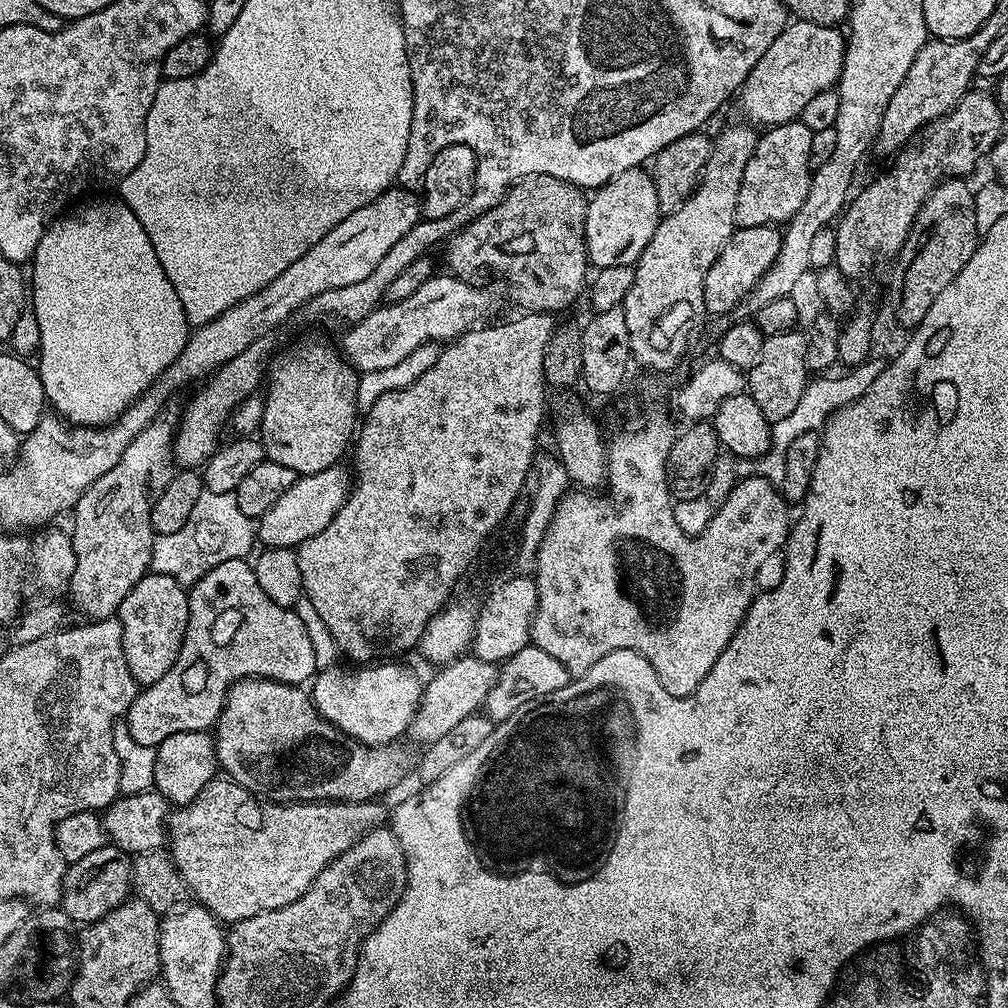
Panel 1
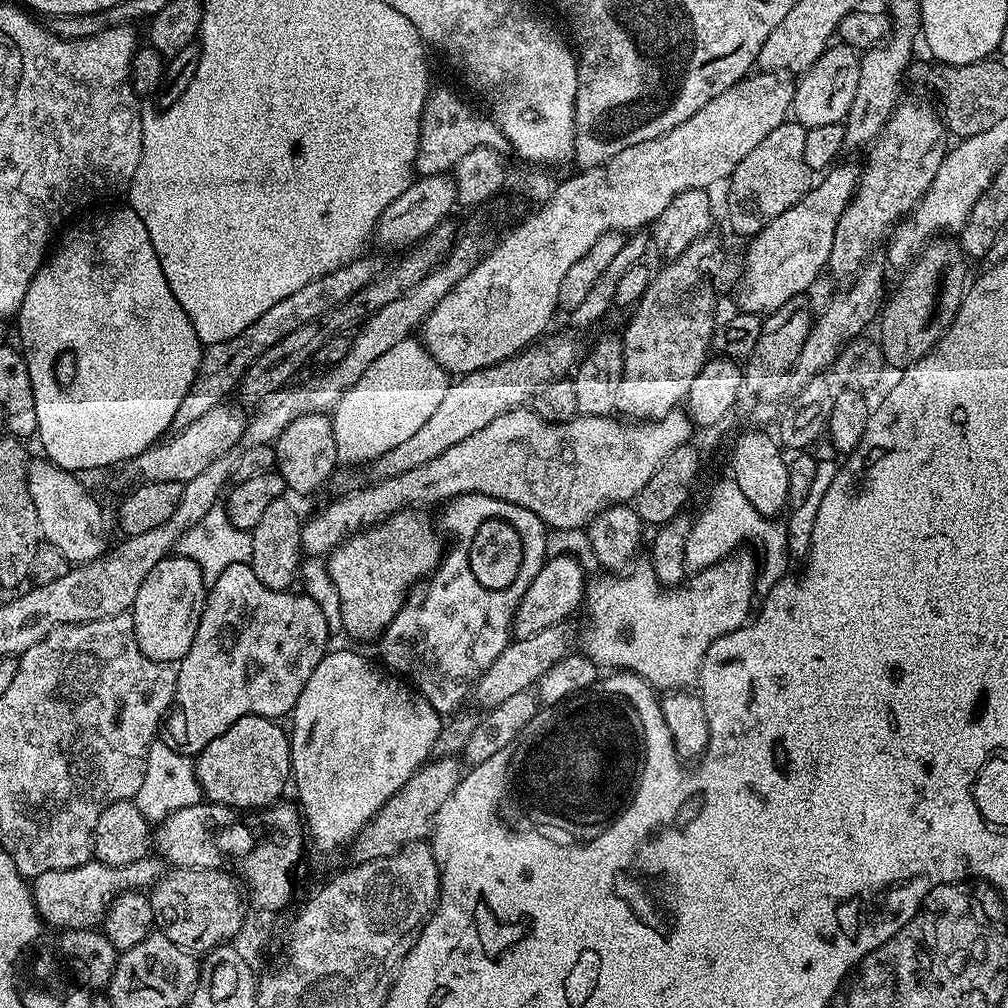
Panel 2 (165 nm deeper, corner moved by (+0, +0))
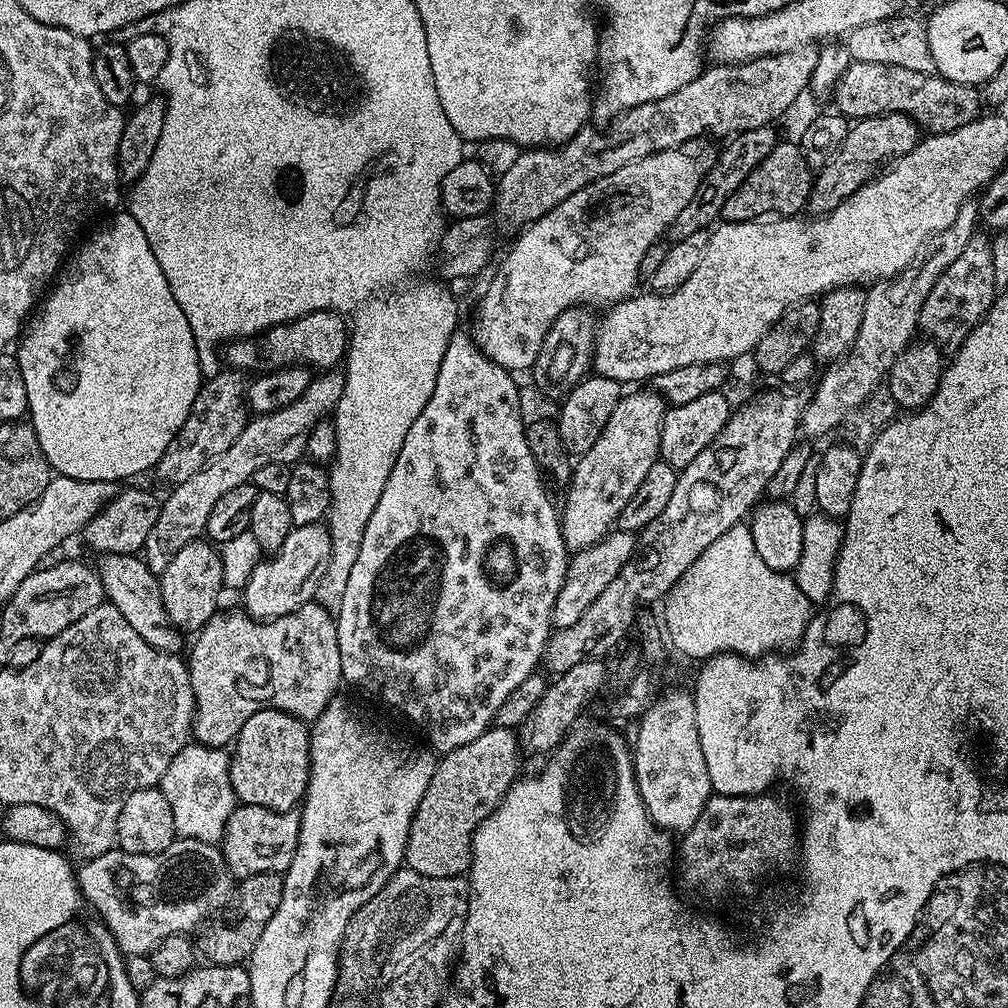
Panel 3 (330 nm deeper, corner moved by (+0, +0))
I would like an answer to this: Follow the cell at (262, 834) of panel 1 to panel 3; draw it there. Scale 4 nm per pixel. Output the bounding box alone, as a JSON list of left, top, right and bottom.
[404,726,520,878]

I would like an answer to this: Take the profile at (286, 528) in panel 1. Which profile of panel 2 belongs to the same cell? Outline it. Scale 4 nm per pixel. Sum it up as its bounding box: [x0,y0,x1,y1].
[375,339,578,478]

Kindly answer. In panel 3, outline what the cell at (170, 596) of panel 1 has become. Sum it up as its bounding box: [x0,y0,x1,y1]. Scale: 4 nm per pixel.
[158,538,226,633]

